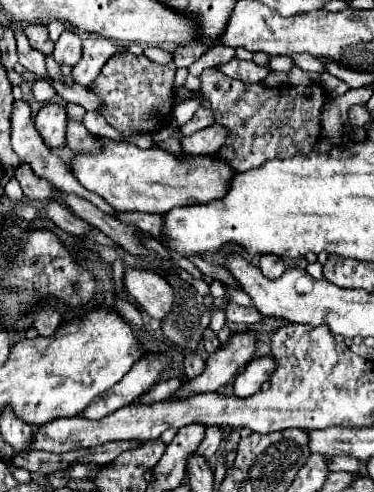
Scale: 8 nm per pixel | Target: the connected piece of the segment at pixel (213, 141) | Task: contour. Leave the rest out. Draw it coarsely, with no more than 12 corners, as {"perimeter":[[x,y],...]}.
{"perimeter":[[220,124],[182,138],[190,156],[216,154],[226,142]]}

